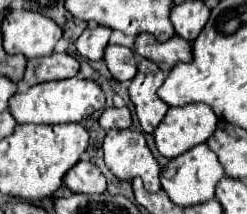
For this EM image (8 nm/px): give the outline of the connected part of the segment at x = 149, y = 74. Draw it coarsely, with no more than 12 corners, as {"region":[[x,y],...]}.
{"region":[[140,59],[130,99],[146,133],[154,133],[168,105],[156,95],[164,73]]}

